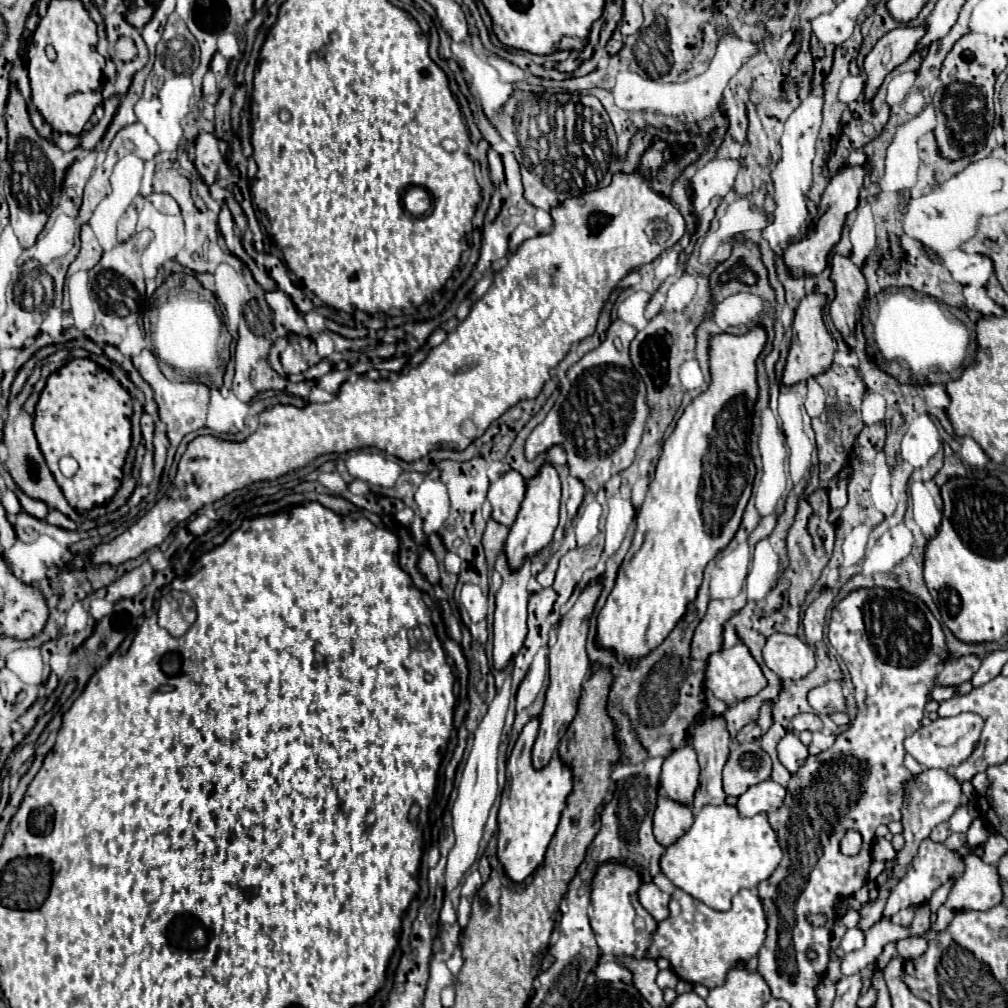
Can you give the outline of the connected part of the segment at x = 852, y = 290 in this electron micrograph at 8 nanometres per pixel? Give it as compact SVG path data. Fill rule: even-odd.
M834 256L832 280L836 284L836 298L830 304L830 316L836 330L846 338L856 330L856 312L866 296L866 280L850 258Z

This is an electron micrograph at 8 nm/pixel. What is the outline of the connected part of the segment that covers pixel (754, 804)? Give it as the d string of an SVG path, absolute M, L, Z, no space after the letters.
M764 780L764 782L748 788L748 792L738 798L738 810L744 816L774 812L782 806L784 796L786 796L784 786L776 784L774 780Z

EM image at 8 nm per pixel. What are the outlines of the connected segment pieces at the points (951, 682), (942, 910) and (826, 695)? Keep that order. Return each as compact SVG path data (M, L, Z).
M980 656L948 660L948 662L944 662L944 666L940 666L936 684L938 686L958 686L972 678L972 674L980 668L980 662L982 662Z
M941 906L937 911L937 920L933 924L934 929L938 932L945 930L948 924L954 918L954 911L946 908L946 906Z
M838 680L826 682L824 686L812 690L812 694L808 694L808 702L816 710L816 714L832 716L834 712L846 712L846 698Z

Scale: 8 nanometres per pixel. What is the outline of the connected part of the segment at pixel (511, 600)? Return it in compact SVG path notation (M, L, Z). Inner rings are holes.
M504 554L498 556L496 560L496 570L502 574L504 582L502 588L496 592L496 612L494 612L494 650L492 650L492 668L494 670L504 670L508 662L518 654L522 648L528 628L526 628L526 604L528 604L528 590L526 582L530 578L530 560L524 562L524 566L518 572L508 570L508 560Z

